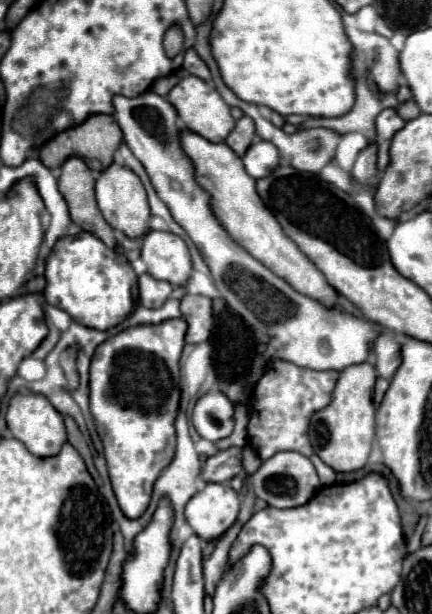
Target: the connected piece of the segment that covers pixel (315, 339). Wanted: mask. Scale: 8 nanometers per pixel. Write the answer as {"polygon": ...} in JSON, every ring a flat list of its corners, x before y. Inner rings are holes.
{"polygon":[[144,91,134,99,116,95,114,107,114,119,124,133,126,145,144,165,158,197,168,205,174,221,198,247,220,295,250,327,262,327,262,333,270,335,264,359,278,357,316,371,342,371,350,365,364,363,370,355,370,343,378,335,378,331,374,331,374,323,348,315,340,309,328,311,318,301,300,295,284,279,274,275,230,239,212,211,210,193,196,183,192,159,182,151,178,113,174,107,154,91]]}

